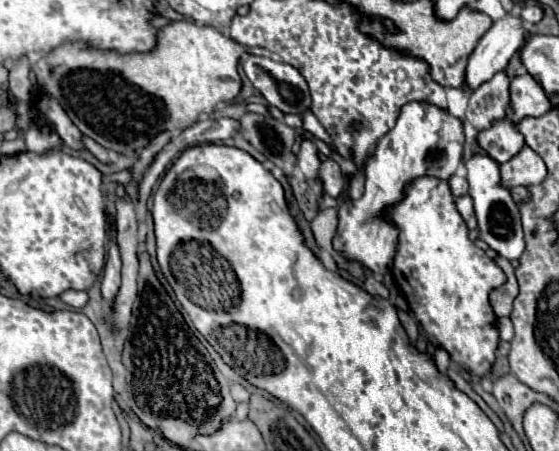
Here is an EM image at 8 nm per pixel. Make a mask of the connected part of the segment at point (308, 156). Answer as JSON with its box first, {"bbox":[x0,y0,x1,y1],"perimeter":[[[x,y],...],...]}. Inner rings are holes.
{"bbox":[297,140,319,182],"perimeter":[[[303,140],[301,142],[301,150],[297,154],[299,158],[299,168],[301,172],[305,174],[307,182],[313,182],[315,176],[317,176],[317,170],[319,170],[319,156],[317,156],[317,146],[313,140]]]}

